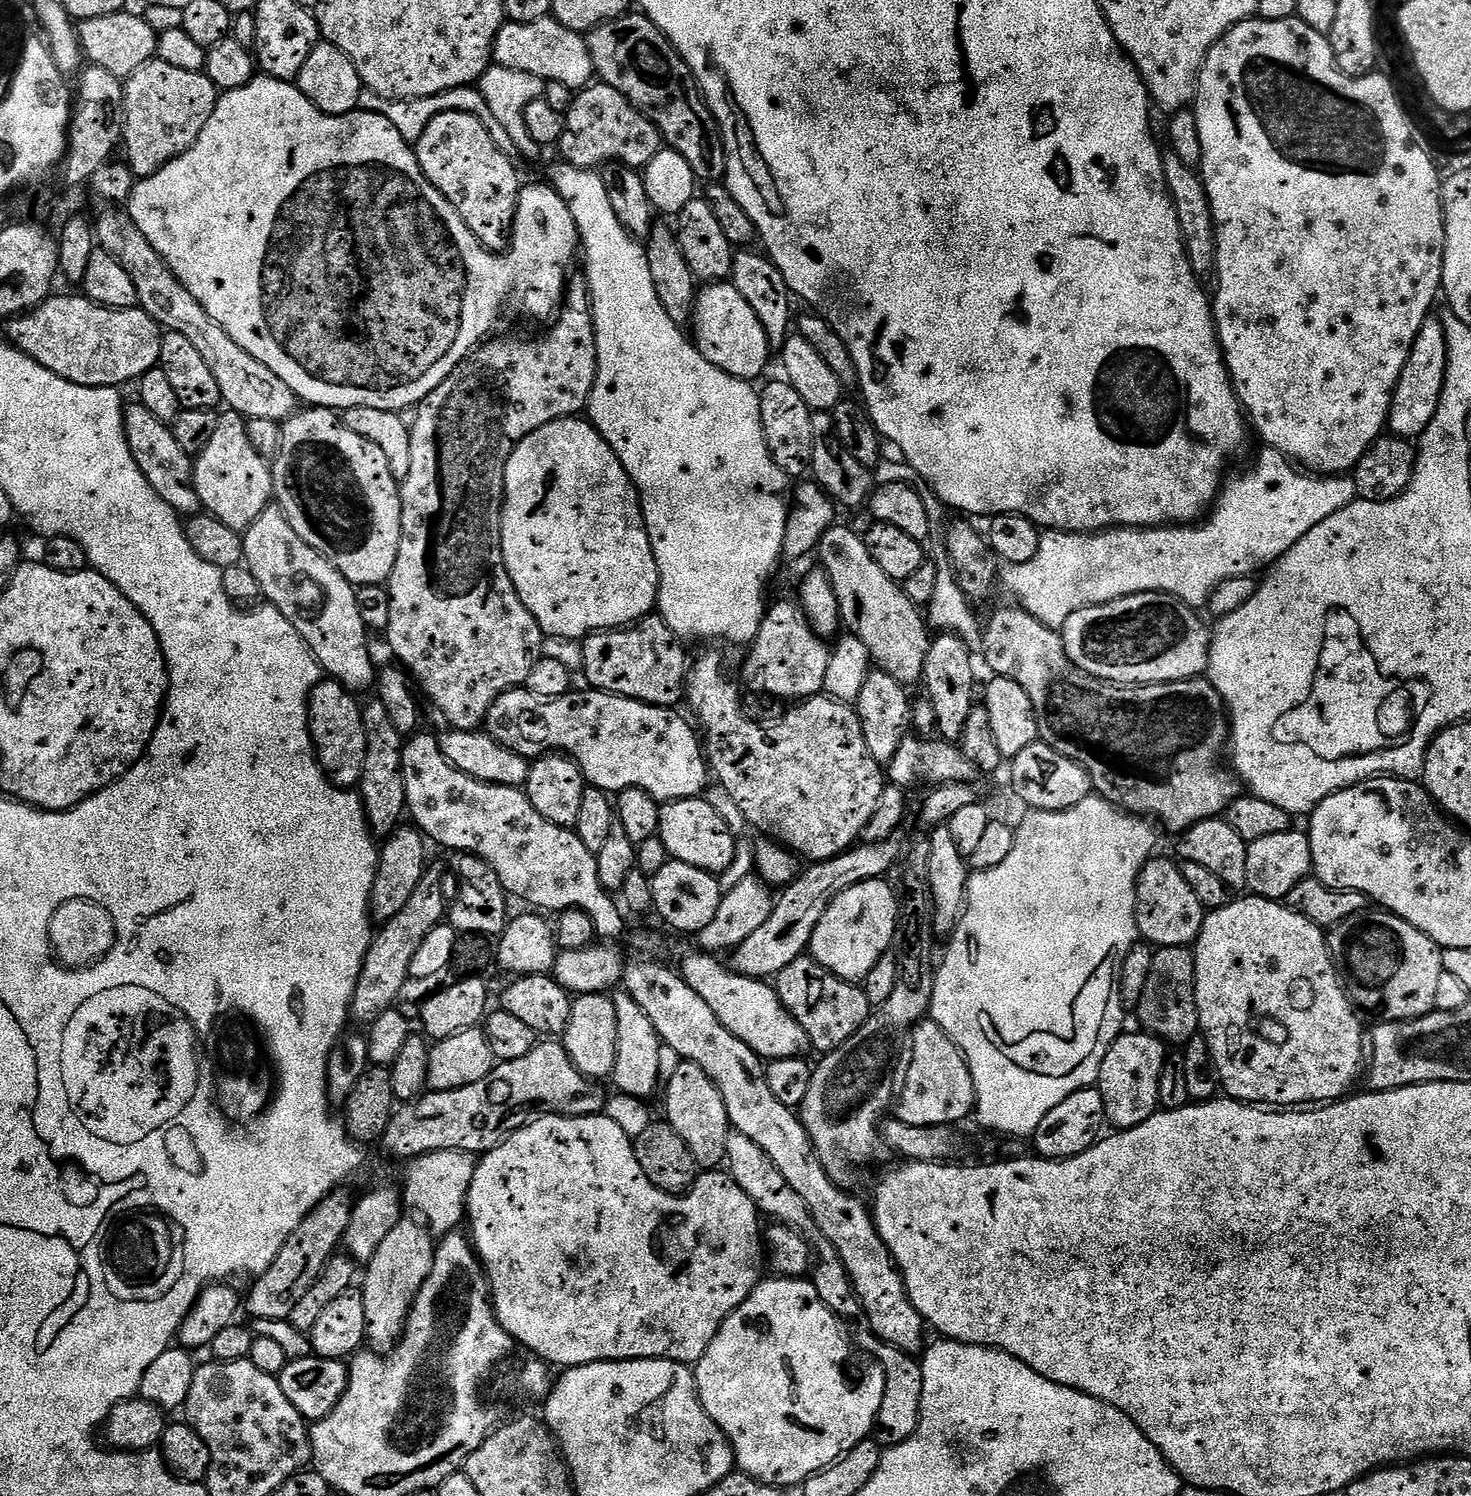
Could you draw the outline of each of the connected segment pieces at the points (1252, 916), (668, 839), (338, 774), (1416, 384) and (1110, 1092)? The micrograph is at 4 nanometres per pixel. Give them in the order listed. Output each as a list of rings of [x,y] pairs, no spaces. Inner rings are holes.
[[[1247,895],[1241,900],[1233,899],[1220,908],[1211,909],[1200,923],[1194,941],[1196,952],[1194,951],[1192,956],[1193,981],[1190,989],[1191,995],[1194,997],[1194,1016],[1197,1021],[1200,1019],[1201,1029],[1199,1028],[1199,1031],[1202,1033],[1204,1041],[1208,1043],[1211,1067],[1214,1069],[1215,1075],[1216,1072],[1220,1075],[1219,1087],[1223,1091],[1225,1088],[1228,1091],[1225,1093],[1231,1099],[1261,1106],[1304,1106],[1309,1102],[1328,1102],[1333,1098],[1343,1097],[1349,1091],[1347,1088],[1355,1082],[1356,1075],[1359,1072],[1361,1075],[1362,1065],[1366,1060],[1366,1036],[1359,1018],[1356,1017],[1357,1009],[1346,995],[1341,977],[1337,973],[1335,964],[1332,963],[1332,957],[1328,955],[1325,929],[1321,925],[1310,922],[1310,918],[1289,908],[1287,903],[1277,902],[1267,896]]]
[[[704,798],[691,800],[669,800],[658,812],[658,839],[664,845],[669,857],[681,860],[695,868],[702,868],[705,872],[719,873],[723,864],[732,860],[732,836],[720,829],[720,816],[704,801]]]
[[[331,678],[321,679],[320,683],[313,685],[306,699],[306,732],[315,759],[340,786],[352,786],[358,780],[357,769],[352,764],[352,755],[358,752],[358,704],[356,708],[352,700],[355,700],[353,693]],[[351,764],[352,768],[348,768]]]
[[[1435,318],[1426,319],[1414,338],[1412,348],[1408,351],[1408,357],[1400,371],[1396,388],[1392,392],[1392,404],[1388,407],[1386,425],[1391,435],[1401,438],[1423,437],[1426,426],[1430,426],[1438,410],[1447,365],[1448,347],[1445,344],[1443,323]]]
[[[1135,1031],[1122,1033],[1105,1050],[1094,1080],[1104,1103],[1103,1115],[1109,1116],[1116,1126],[1131,1125],[1141,1115],[1140,1108],[1156,1100],[1156,1074],[1165,1063],[1161,1041],[1150,1032]]]

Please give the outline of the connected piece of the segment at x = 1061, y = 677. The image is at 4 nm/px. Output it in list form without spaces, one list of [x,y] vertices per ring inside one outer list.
[[[1019,606],[1011,607],[994,613],[989,618],[988,625],[984,628],[984,660],[988,663],[989,673],[1010,678],[1014,682],[1018,682],[1018,686],[1022,686],[1022,690],[1026,690],[1026,694],[1032,703],[1032,713],[1036,716],[1036,731],[1039,739],[1043,743],[1049,744],[1054,750],[1058,750],[1058,754],[1078,762],[1078,766],[1082,766],[1086,770],[1095,795],[1104,797],[1105,800],[1109,800],[1116,807],[1123,808],[1125,812],[1131,812],[1133,816],[1151,818],[1153,821],[1161,820],[1173,834],[1183,832],[1185,828],[1192,827],[1199,820],[1210,820],[1227,813],[1228,805],[1238,795],[1238,780],[1227,767],[1225,767],[1226,769],[1220,768],[1220,751],[1223,748],[1225,751],[1226,748],[1226,732],[1224,736],[1224,724],[1220,721],[1222,701],[1217,696],[1211,680],[1191,678],[1171,680],[1165,684],[1113,684],[1110,680],[1099,680],[1097,676],[1087,676],[1081,668],[1074,667],[1068,661],[1067,656],[1064,654],[1061,637],[1053,629],[1042,622],[1038,622],[1038,618],[1034,618],[1031,614],[1025,612],[1023,608]]]

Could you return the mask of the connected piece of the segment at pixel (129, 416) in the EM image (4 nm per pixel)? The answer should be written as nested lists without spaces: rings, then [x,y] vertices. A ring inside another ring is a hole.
[[[133,402],[124,408],[124,437],[138,470],[142,470],[146,482],[150,482],[158,498],[162,498],[162,502],[166,502],[166,506],[173,508],[181,517],[197,515],[201,506],[196,486],[192,483],[194,460],[184,453],[178,442],[174,442],[171,427],[154,418],[154,414],[150,414],[144,404]]]

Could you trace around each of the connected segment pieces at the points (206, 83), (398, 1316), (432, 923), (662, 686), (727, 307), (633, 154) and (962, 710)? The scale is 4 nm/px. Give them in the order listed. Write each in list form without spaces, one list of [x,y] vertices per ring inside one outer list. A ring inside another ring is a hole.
[[[159,58],[148,60],[124,81],[123,159],[133,177],[152,176],[199,138],[218,99],[218,89],[203,72],[178,70]]]
[[[419,1219],[416,1220],[397,1220],[396,1225],[382,1238],[378,1248],[366,1262],[365,1268],[368,1269],[364,1272],[362,1289],[364,1323],[367,1339],[372,1339],[376,1344],[391,1345],[399,1339],[408,1317],[410,1297],[432,1268],[434,1240],[431,1240],[433,1237],[429,1229]]]
[[[429,882],[421,883],[416,893],[394,914],[394,918],[383,921],[384,928],[372,937],[372,945],[364,955],[359,972],[355,974],[356,985],[350,988],[350,1016],[356,1020],[371,1022],[378,1014],[389,1011],[400,996],[404,983],[409,983],[408,967],[412,961],[414,945],[423,937],[425,931],[436,927],[446,916],[446,904],[440,901],[440,892]]]
[[[649,614],[635,626],[601,630],[583,637],[578,668],[584,671],[593,689],[640,700],[643,704],[672,706],[682,696],[681,689],[680,692],[676,689],[676,683],[679,680],[681,683],[680,667],[684,660],[676,644],[679,644],[677,637],[664,625],[663,619],[659,615]]]
[[[708,282],[697,291],[690,319],[691,328],[691,339],[706,362],[739,380],[752,382],[755,376],[763,374],[768,364],[770,342],[764,327],[758,322],[758,316],[750,310],[750,302],[746,302],[746,298],[742,298],[730,282]]]
[[[599,82],[575,93],[558,143],[559,159],[563,163],[589,170],[599,169],[609,162],[640,170],[660,152],[661,147],[656,127],[628,101],[628,97],[620,96],[610,85]]]
[[[940,634],[932,645],[923,649],[922,685],[928,691],[928,700],[932,703],[932,712],[936,715],[939,735],[957,739],[962,732],[965,720],[969,719],[968,703],[972,700],[972,660],[968,657],[968,648],[956,634]]]

